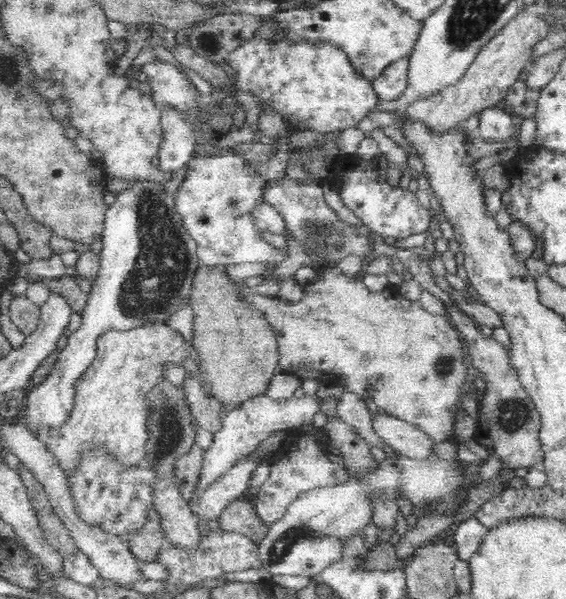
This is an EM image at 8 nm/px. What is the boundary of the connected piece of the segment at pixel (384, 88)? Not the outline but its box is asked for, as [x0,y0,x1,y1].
[373,56,409,100]

